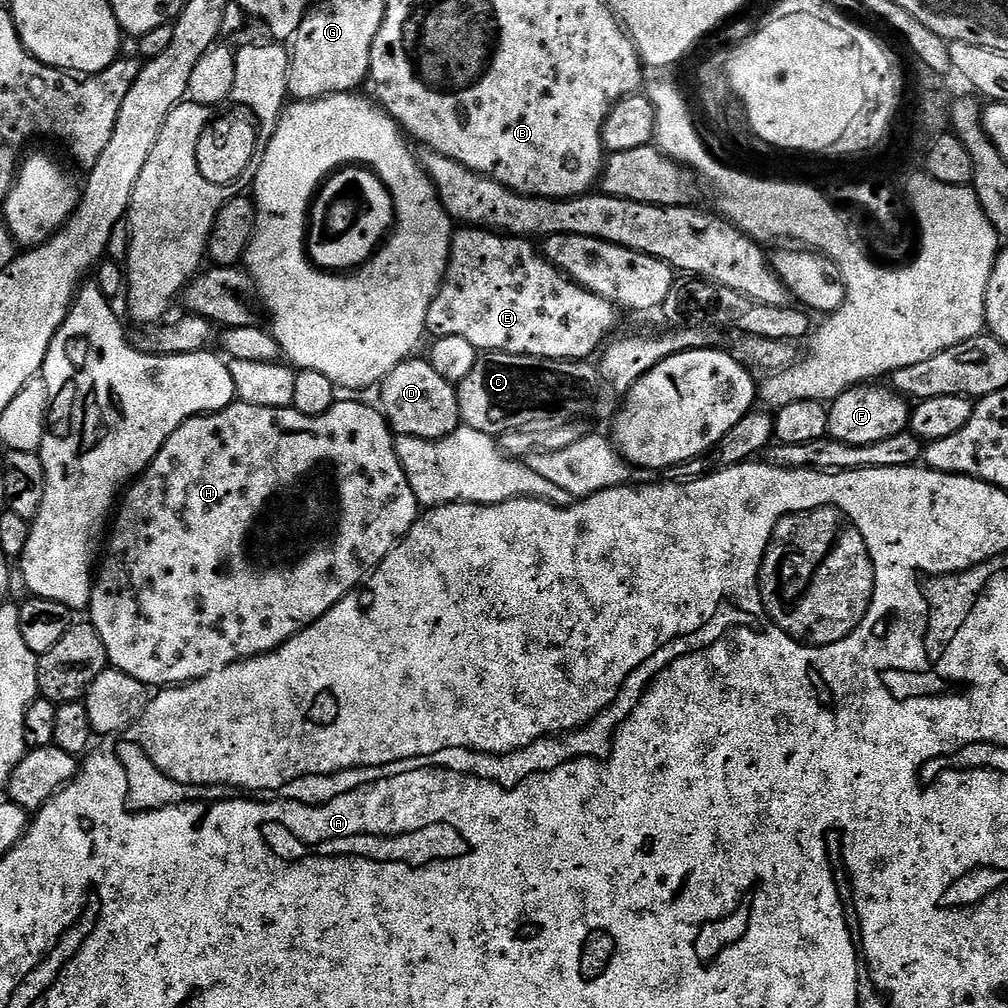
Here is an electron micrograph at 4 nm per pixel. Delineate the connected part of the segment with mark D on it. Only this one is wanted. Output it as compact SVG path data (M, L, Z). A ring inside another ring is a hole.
M427 359L404 360L379 385L380 404L388 427L397 437L413 436L416 440L427 442L441 440L461 427L460 407L456 397L457 385L446 382L434 371Z

